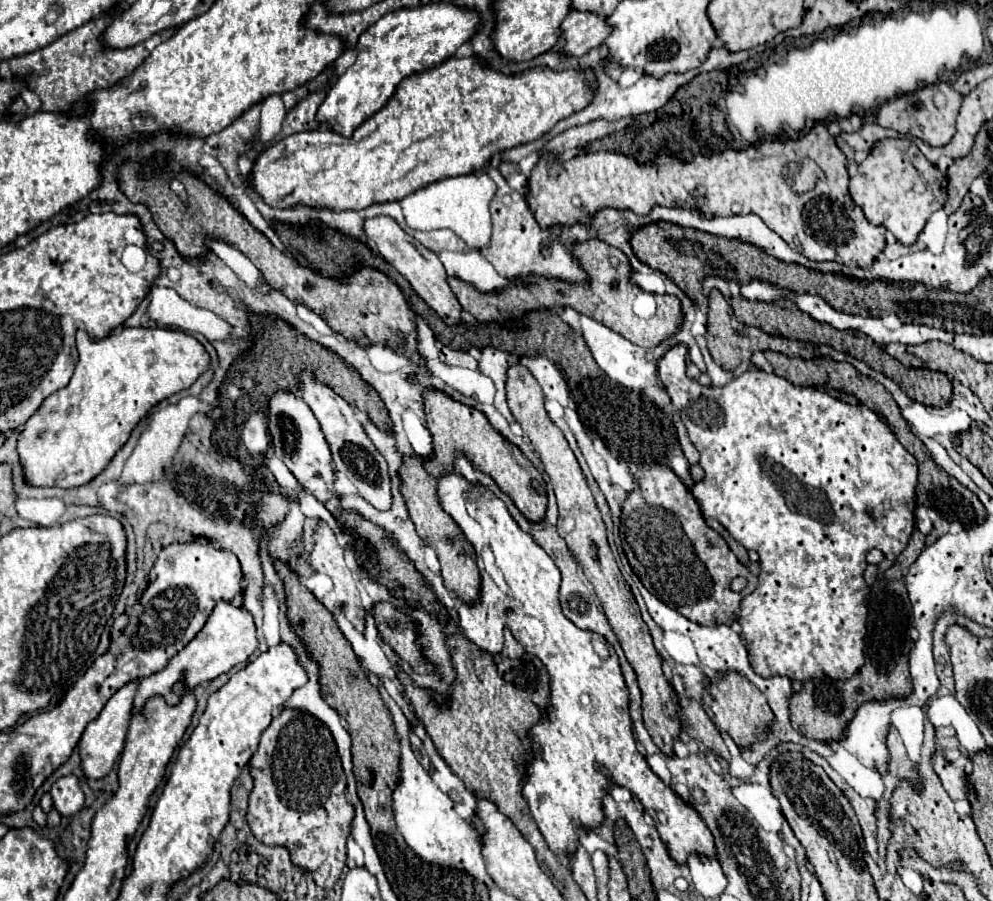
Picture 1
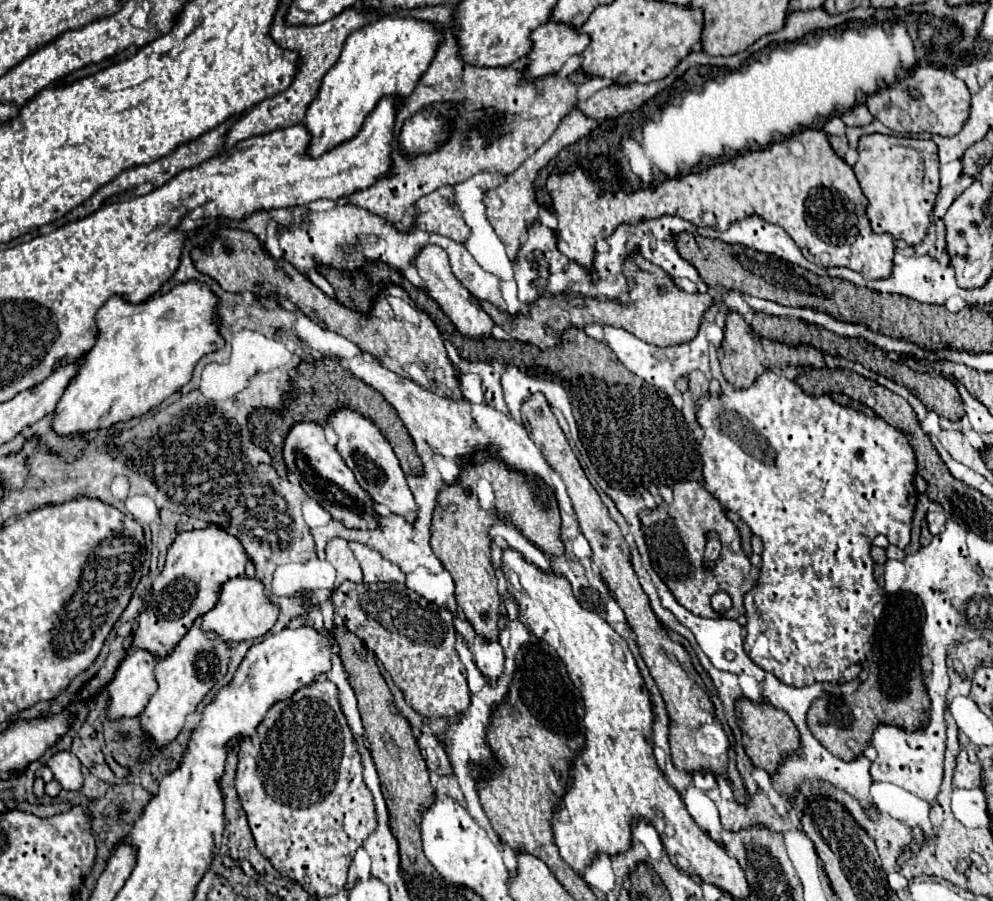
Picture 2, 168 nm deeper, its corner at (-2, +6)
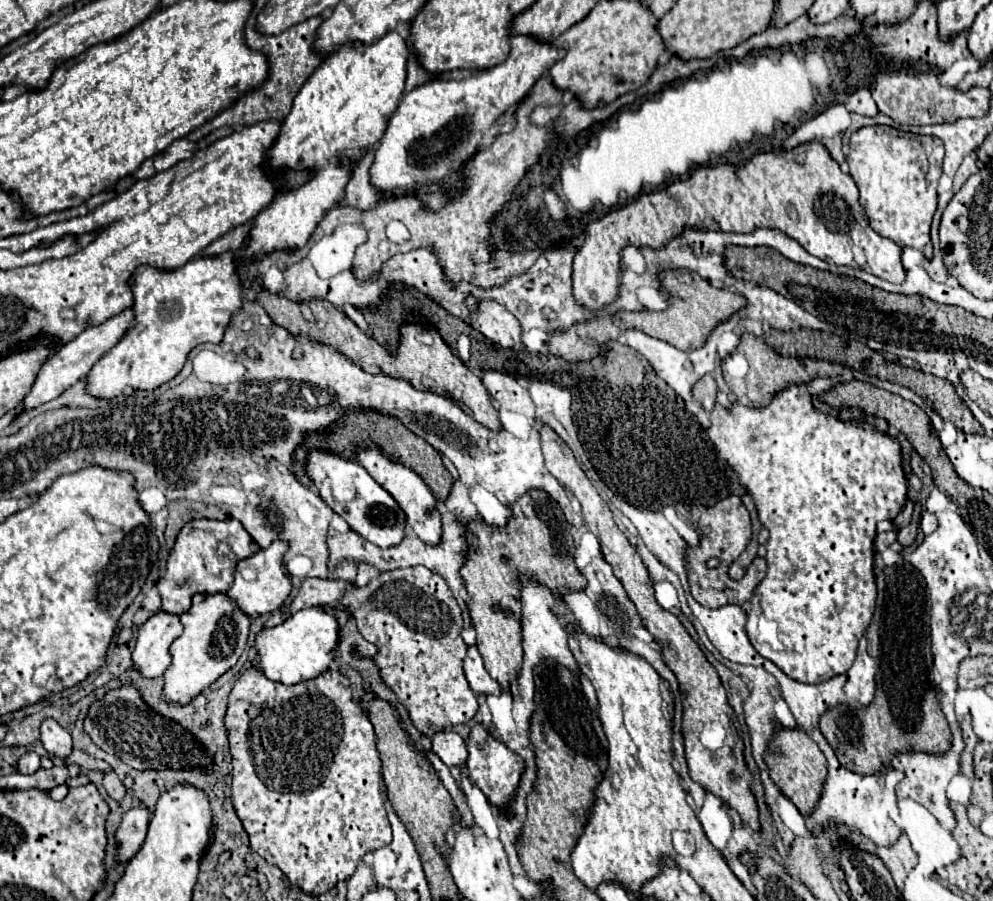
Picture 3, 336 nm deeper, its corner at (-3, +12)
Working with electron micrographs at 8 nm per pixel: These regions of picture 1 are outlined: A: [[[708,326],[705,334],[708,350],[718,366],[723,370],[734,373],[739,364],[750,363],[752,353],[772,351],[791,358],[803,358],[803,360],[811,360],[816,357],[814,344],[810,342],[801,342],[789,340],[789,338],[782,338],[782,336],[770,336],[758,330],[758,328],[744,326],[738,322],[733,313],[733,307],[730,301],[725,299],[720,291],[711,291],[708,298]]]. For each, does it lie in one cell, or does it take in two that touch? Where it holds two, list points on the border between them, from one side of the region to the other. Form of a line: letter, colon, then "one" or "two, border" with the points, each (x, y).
A: one

